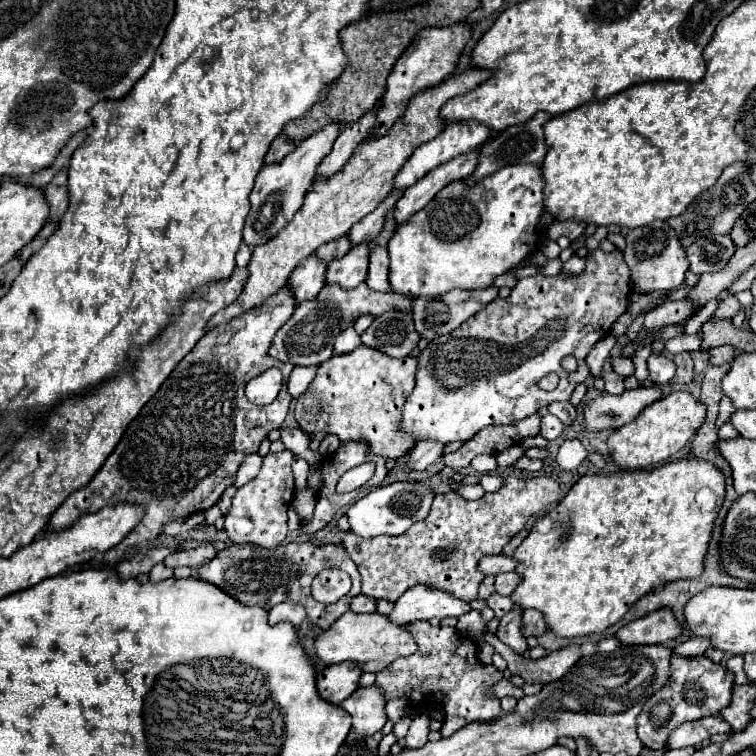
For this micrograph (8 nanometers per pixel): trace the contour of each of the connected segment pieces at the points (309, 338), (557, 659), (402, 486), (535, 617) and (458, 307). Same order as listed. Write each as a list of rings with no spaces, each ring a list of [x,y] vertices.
[[[365,282],[359,284],[359,288],[341,288],[337,284],[325,284],[323,290],[317,294],[315,300],[301,302],[295,310],[295,314],[289,318],[289,322],[275,334],[267,354],[277,356],[281,362],[291,362],[295,366],[311,366],[321,364],[333,356],[333,344],[335,338],[349,326],[355,324],[355,320],[363,314],[381,316],[389,310],[401,310],[411,312],[411,300],[399,296],[399,294],[383,294],[371,290]]]
[[[485,632],[479,638],[479,642],[489,642],[507,660],[511,674],[521,676],[527,684],[533,684],[533,682],[539,682],[539,680],[543,684],[549,684],[553,680],[559,680],[581,658],[581,646],[577,646],[577,644],[571,644],[567,648],[561,648],[559,652],[551,652],[545,658],[533,660],[533,658],[515,654],[511,648],[507,648],[491,632]]]
[[[395,482],[389,486],[381,486],[371,490],[367,496],[351,504],[347,510],[347,518],[351,524],[351,530],[359,534],[361,538],[375,538],[375,536],[401,536],[407,532],[415,522],[421,522],[427,518],[431,510],[431,502],[435,498],[435,492],[419,482]]]
[[[535,609],[524,610],[522,616],[523,620],[523,634],[526,638],[530,636],[539,636],[547,629],[546,623],[544,623],[543,615],[540,611]]]
[[[489,286],[485,290],[459,290],[459,288],[455,288],[443,296],[435,296],[435,298],[413,298],[415,330],[419,332],[421,338],[427,338],[427,340],[433,340],[441,334],[449,334],[453,328],[461,326],[465,320],[475,316],[479,310],[483,310],[495,298],[497,298],[495,286]]]

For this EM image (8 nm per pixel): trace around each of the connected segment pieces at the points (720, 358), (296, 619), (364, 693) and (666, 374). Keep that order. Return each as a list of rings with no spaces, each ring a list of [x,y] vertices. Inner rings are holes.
[[[727,346],[713,348],[713,350],[709,350],[709,360],[711,360],[713,366],[717,366],[717,364],[725,364],[725,362],[731,362],[731,360],[733,360],[733,348],[727,348]]]
[[[281,602],[281,604],[275,604],[271,610],[269,610],[269,624],[279,624],[283,620],[289,620],[293,622],[295,626],[299,626],[305,618],[305,608],[301,604],[295,604],[295,602]]]
[[[377,684],[359,688],[355,694],[351,694],[347,700],[343,700],[343,710],[347,710],[353,718],[353,730],[361,736],[369,736],[373,732],[379,732],[385,722],[385,698],[381,694],[381,688]]]
[[[651,354],[647,358],[649,380],[655,384],[667,384],[675,376],[675,362],[665,354]]]

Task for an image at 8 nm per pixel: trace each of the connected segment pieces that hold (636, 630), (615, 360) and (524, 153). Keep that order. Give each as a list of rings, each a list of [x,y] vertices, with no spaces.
[[[659,608],[655,612],[649,612],[647,616],[623,626],[617,632],[617,638],[627,644],[655,644],[663,646],[669,644],[673,638],[681,634],[681,626],[675,620],[675,614],[671,608]]]
[[[611,356],[611,366],[619,376],[631,376],[633,374],[633,362],[627,356]]]
[[[537,112],[537,116],[533,116],[527,124],[517,124],[507,128],[505,132],[501,132],[495,140],[491,140],[489,144],[483,146],[481,156],[479,156],[479,166],[475,168],[475,172],[465,180],[467,184],[473,184],[475,180],[489,176],[493,172],[497,172],[499,168],[507,166],[507,164],[523,164],[523,162],[531,162],[531,164],[541,164],[543,156],[547,152],[545,146],[545,134],[543,134],[543,124],[549,122],[553,116],[547,112]]]

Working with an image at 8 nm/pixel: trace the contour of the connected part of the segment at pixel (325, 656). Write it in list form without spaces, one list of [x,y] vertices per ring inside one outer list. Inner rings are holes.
[[[345,612],[329,630],[325,630],[317,640],[315,640],[315,650],[321,662],[329,664],[339,664],[345,660],[355,660],[363,672],[381,672],[385,670],[393,660],[411,656],[415,654],[419,646],[415,644],[411,632],[407,626],[393,624],[385,614],[373,612],[373,614],[355,614],[355,612]]]

